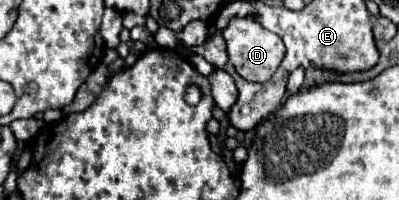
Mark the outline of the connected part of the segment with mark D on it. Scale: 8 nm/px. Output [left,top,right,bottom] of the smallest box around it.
[223,17,285,81]

